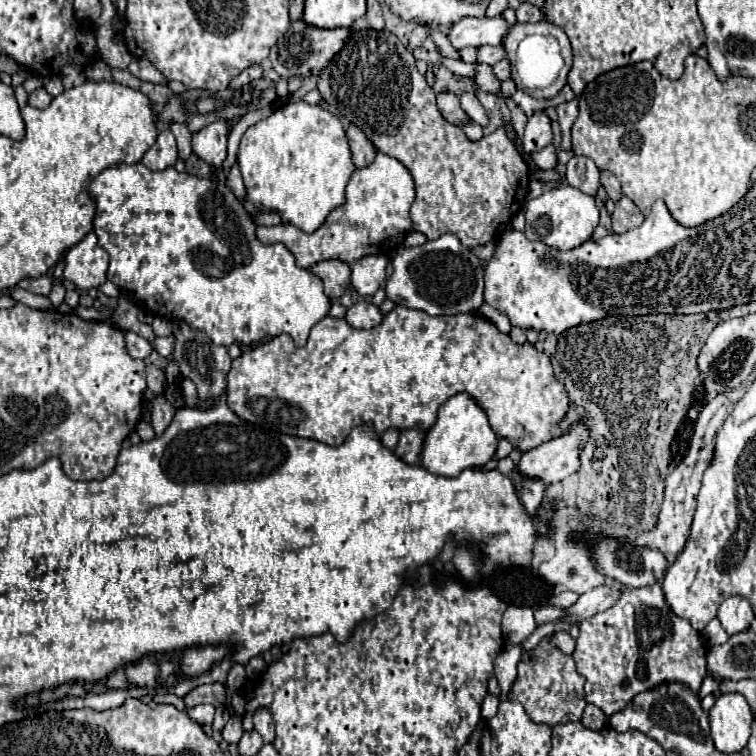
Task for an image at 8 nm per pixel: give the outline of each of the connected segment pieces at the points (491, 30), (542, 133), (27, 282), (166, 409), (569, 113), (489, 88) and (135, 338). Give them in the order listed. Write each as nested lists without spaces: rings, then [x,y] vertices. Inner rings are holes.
[[[502,16],[498,18],[462,18],[456,24],[452,24],[448,32],[448,40],[454,46],[454,50],[462,50],[468,46],[498,46],[502,44],[502,38],[508,34],[510,26],[502,22]]]
[[[536,112],[532,118],[528,118],[528,124],[522,136],[522,148],[524,152],[540,152],[548,144],[552,144],[550,118],[544,112]]]
[[[40,276],[40,278],[24,278],[16,284],[16,288],[24,288],[32,294],[42,294],[48,296],[52,290],[52,278],[50,276]]]
[[[154,394],[152,400],[150,400],[150,406],[152,406],[152,428],[156,432],[156,436],[160,436],[166,426],[172,422],[174,418],[174,412],[176,408],[164,398],[164,394]]]
[[[570,100],[570,102],[562,102],[556,106],[556,114],[558,115],[558,124],[562,130],[562,150],[570,150],[570,128],[578,116],[578,100]]]
[[[476,64],[476,74],[474,74],[472,82],[478,92],[500,94],[500,80],[494,76],[494,72],[488,64]]]
[[[132,332],[132,350],[130,350],[132,358],[144,360],[144,358],[150,356],[152,350],[154,350],[154,348],[152,348],[152,344],[150,344],[146,338],[142,338],[142,336],[138,336],[138,334]]]

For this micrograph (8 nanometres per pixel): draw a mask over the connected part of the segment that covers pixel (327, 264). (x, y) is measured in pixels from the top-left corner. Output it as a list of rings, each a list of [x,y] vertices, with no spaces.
[[[338,258],[316,262],[310,270],[324,282],[324,292],[330,300],[340,298],[350,286],[350,266]]]

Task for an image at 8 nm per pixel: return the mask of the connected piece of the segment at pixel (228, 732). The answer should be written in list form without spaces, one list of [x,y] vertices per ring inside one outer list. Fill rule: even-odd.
[[[234,716],[234,718],[230,718],[228,722],[226,722],[226,726],[224,726],[224,730],[222,730],[222,738],[226,740],[226,742],[238,742],[238,738],[242,736],[242,722],[240,722],[240,718],[238,716]]]

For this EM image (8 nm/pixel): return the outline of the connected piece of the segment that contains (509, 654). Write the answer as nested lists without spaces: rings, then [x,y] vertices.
[[[506,644],[504,650],[502,650],[502,654],[494,662],[496,678],[498,678],[498,684],[502,688],[500,698],[506,698],[508,696],[510,686],[516,680],[516,666],[518,666],[520,656],[522,656],[522,648],[518,644]]]

